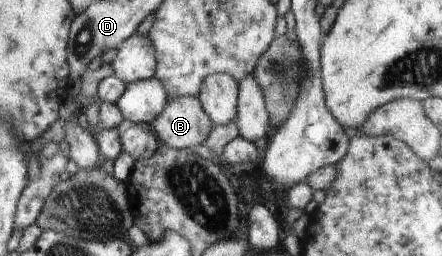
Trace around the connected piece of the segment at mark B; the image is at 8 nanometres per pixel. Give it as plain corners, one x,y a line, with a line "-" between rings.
192,96
170,97
162,113
152,122
160,143
179,150
202,145
213,126
200,100

